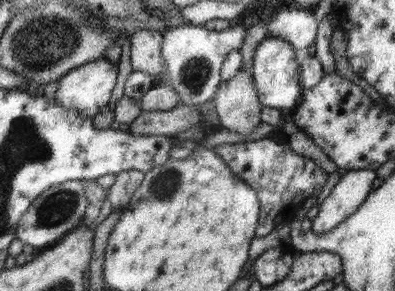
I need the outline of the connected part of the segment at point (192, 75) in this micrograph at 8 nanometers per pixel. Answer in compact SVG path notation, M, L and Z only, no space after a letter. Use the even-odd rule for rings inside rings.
M189 24L168 28L161 44L161 57L166 65L163 83L174 89L182 104L199 106L212 100L218 85L223 83L223 79L220 79L222 55L241 49L248 32L246 27L248 25L214 31Z

